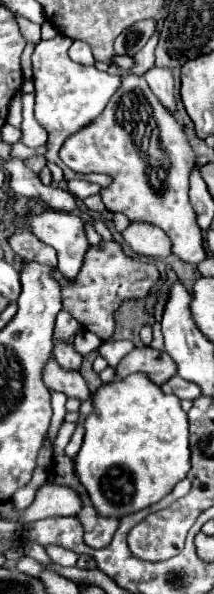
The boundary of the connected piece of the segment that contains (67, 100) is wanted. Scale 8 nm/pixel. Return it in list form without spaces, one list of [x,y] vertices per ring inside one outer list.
[[[58,34],[52,40],[42,40],[34,48],[34,54],[32,54],[34,86],[36,86],[36,106],[34,106],[36,122],[48,130],[44,158],[48,162],[58,164],[64,170],[66,180],[74,180],[78,178],[78,174],[68,170],[68,166],[64,166],[64,162],[58,158],[58,150],[62,142],[70,134],[86,126],[90,120],[94,120],[104,110],[114,90],[118,90],[120,86],[120,76],[110,76],[108,72],[100,72],[94,66],[84,66],[84,64],[70,60],[68,56],[70,42],[72,42],[70,38]]]

